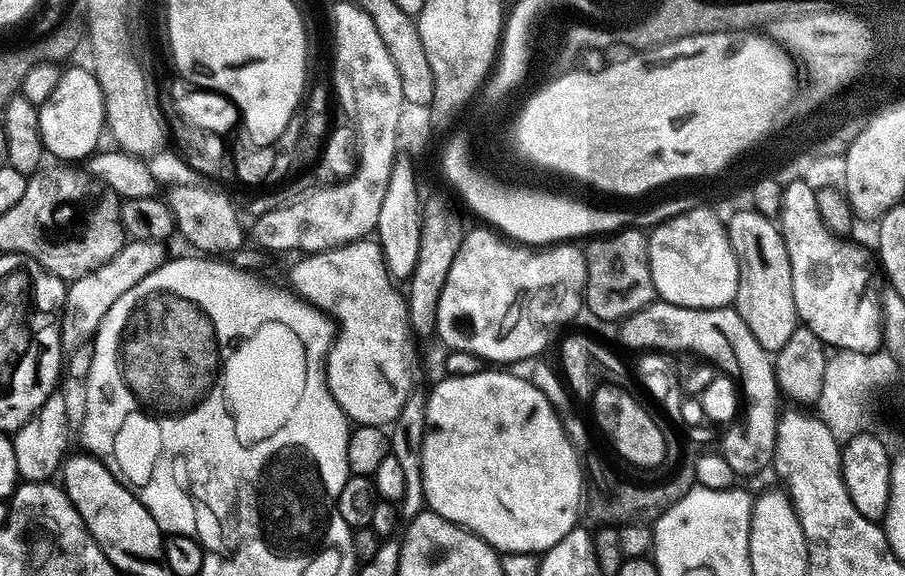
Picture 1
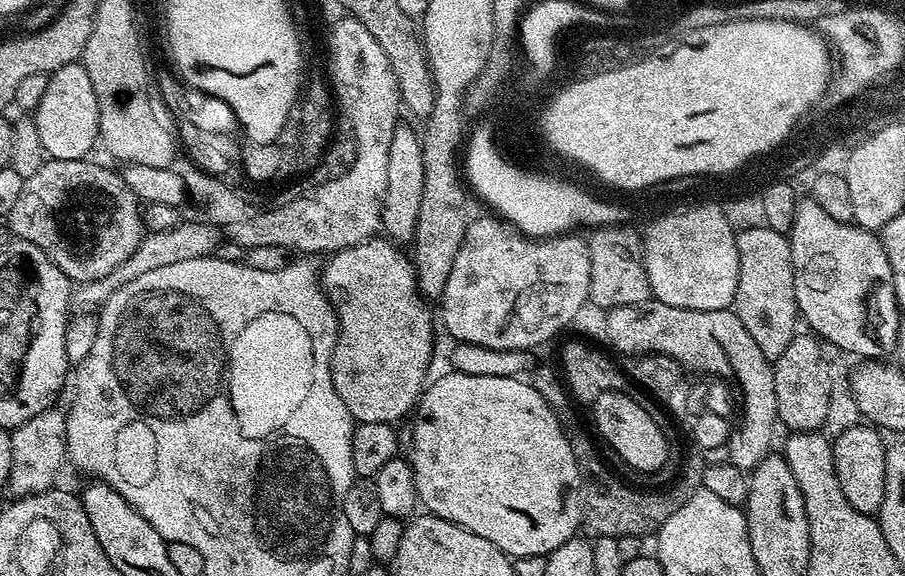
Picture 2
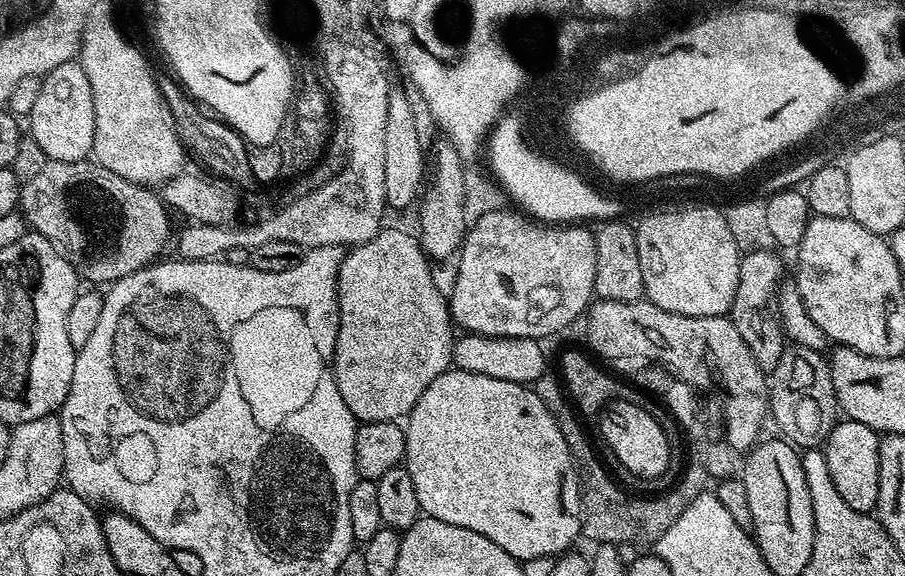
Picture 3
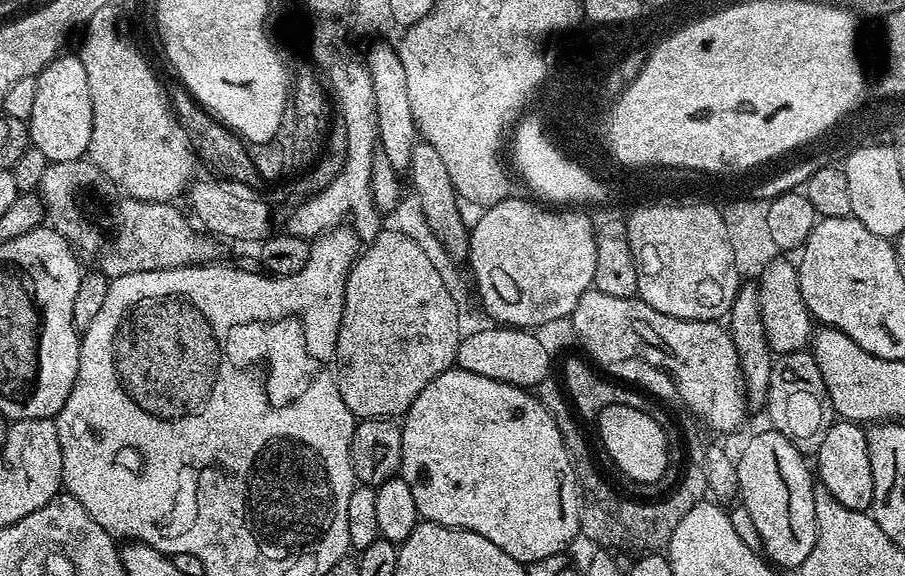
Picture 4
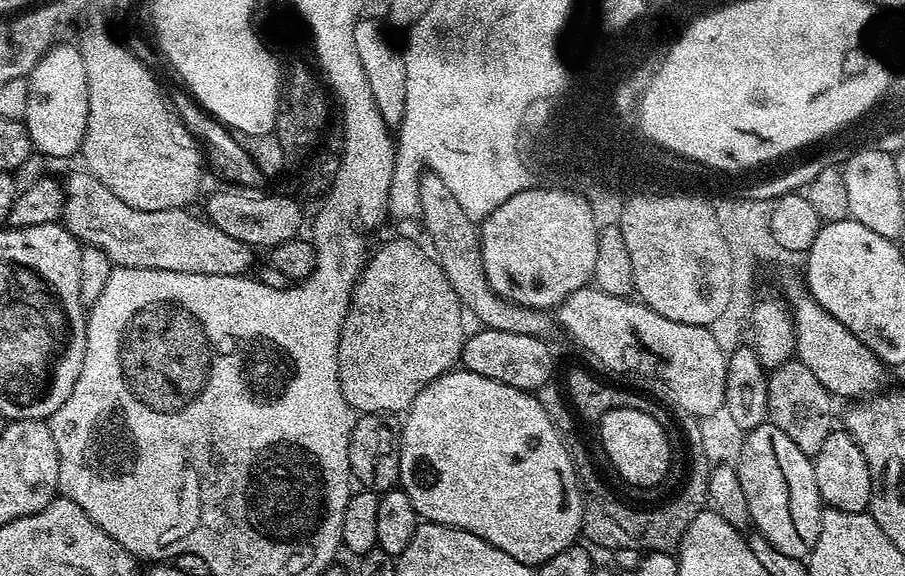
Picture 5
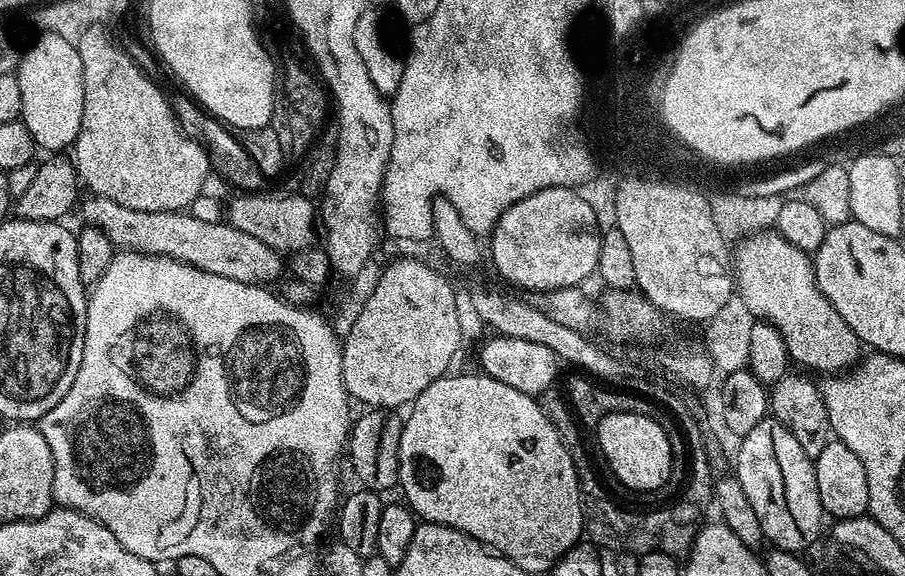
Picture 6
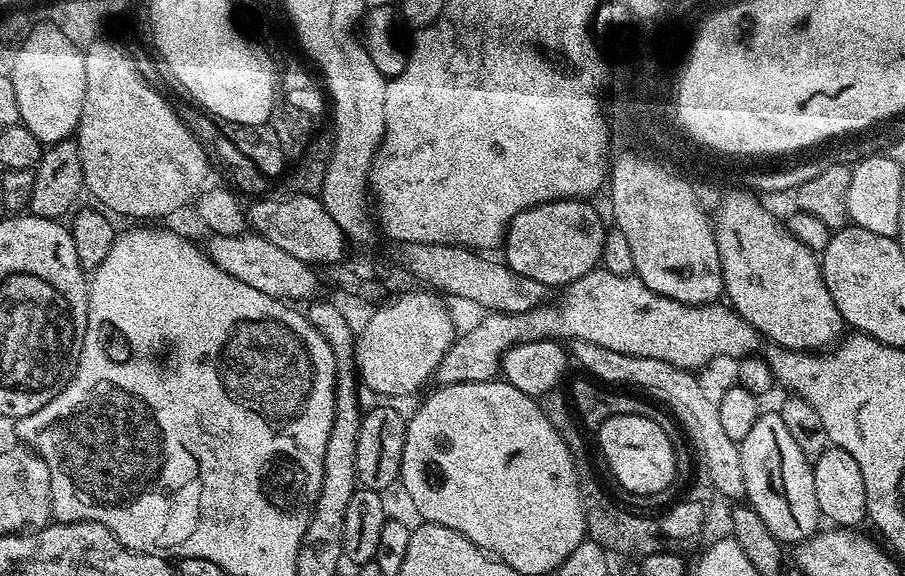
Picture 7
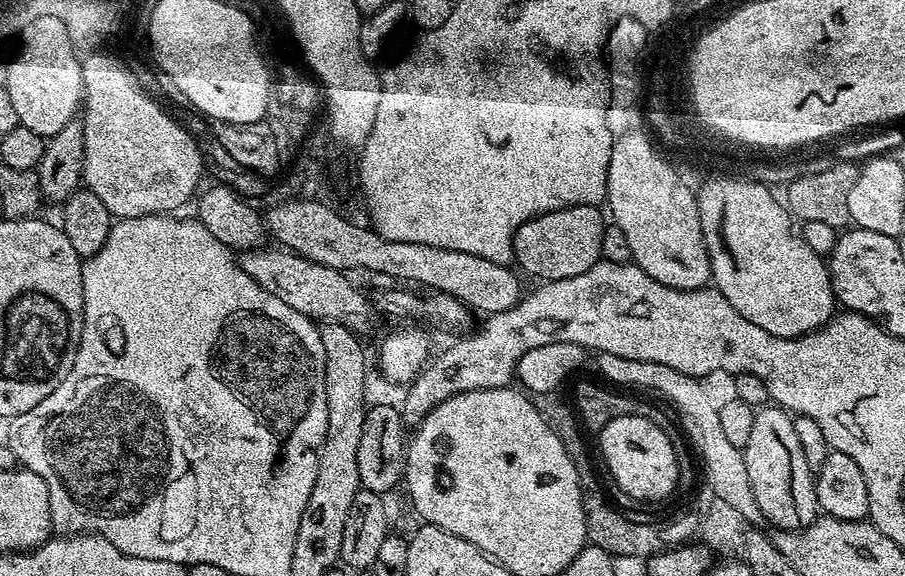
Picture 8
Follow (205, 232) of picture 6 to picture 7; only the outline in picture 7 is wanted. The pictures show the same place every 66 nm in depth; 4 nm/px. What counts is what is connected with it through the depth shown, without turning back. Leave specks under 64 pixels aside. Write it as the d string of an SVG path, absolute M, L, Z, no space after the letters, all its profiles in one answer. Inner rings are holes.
M241 234L238 236L213 235L211 239L212 241L206 244L208 257L222 270L226 270L226 274L238 278L238 282L246 282L246 286L254 286L254 290L262 290L262 294L270 294L278 301L287 298L289 301L308 302L317 295L317 269L305 261L299 261L291 254L286 254L285 250L280 250L266 238L257 234Z

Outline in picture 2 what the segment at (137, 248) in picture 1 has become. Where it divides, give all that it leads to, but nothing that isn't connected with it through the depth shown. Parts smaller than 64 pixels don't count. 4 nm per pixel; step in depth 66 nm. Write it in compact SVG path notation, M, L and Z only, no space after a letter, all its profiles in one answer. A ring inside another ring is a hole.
M181 222L173 229L149 231L138 246L138 250L134 250L134 254L130 254L130 258L126 258L126 262L122 262L122 266L118 266L118 270L106 274L104 278L91 280L88 284L80 284L74 292L75 303L77 305L80 303L84 307L81 309L84 310L99 309L104 301L111 298L119 288L126 286L126 282L134 282L134 278L138 278L142 274L150 274L150 270L158 270L162 266L174 266L174 262L186 262L190 258L213 255L222 244L222 238L220 238L222 232L216 224L205 223Z

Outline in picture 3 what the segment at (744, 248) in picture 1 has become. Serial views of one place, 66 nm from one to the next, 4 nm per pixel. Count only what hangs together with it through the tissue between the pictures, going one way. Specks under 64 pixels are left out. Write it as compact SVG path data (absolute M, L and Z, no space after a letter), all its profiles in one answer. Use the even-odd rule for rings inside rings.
M767 246L755 247L741 255L738 290L734 290L734 302L730 313L730 319L734 322L738 334L742 334L742 342L750 346L754 362L760 364L760 369L765 374L771 373L772 368L778 366L778 358L782 358L786 347L784 328L776 314L776 291L785 279L784 264L775 254L777 255Z

